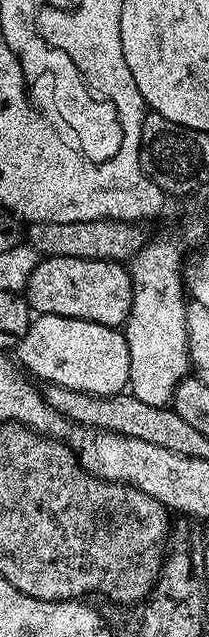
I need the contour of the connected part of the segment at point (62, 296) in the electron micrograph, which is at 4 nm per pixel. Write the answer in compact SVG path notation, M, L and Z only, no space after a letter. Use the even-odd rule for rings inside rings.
M43 257L28 279L25 298L35 315L60 315L122 328L131 315L134 288L124 264L81 257Z

